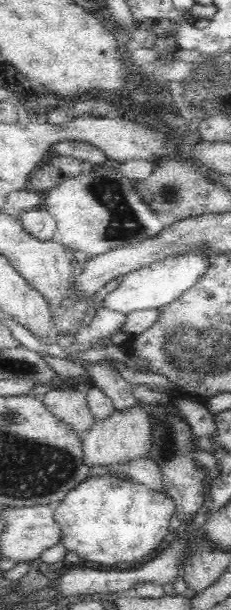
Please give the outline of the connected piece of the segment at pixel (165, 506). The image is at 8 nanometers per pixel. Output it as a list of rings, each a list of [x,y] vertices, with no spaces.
[[[109,475],[92,476],[78,484],[59,502],[55,521],[61,525],[60,543],[83,560],[100,565],[135,563],[149,556],[169,534],[175,501],[165,490]]]

